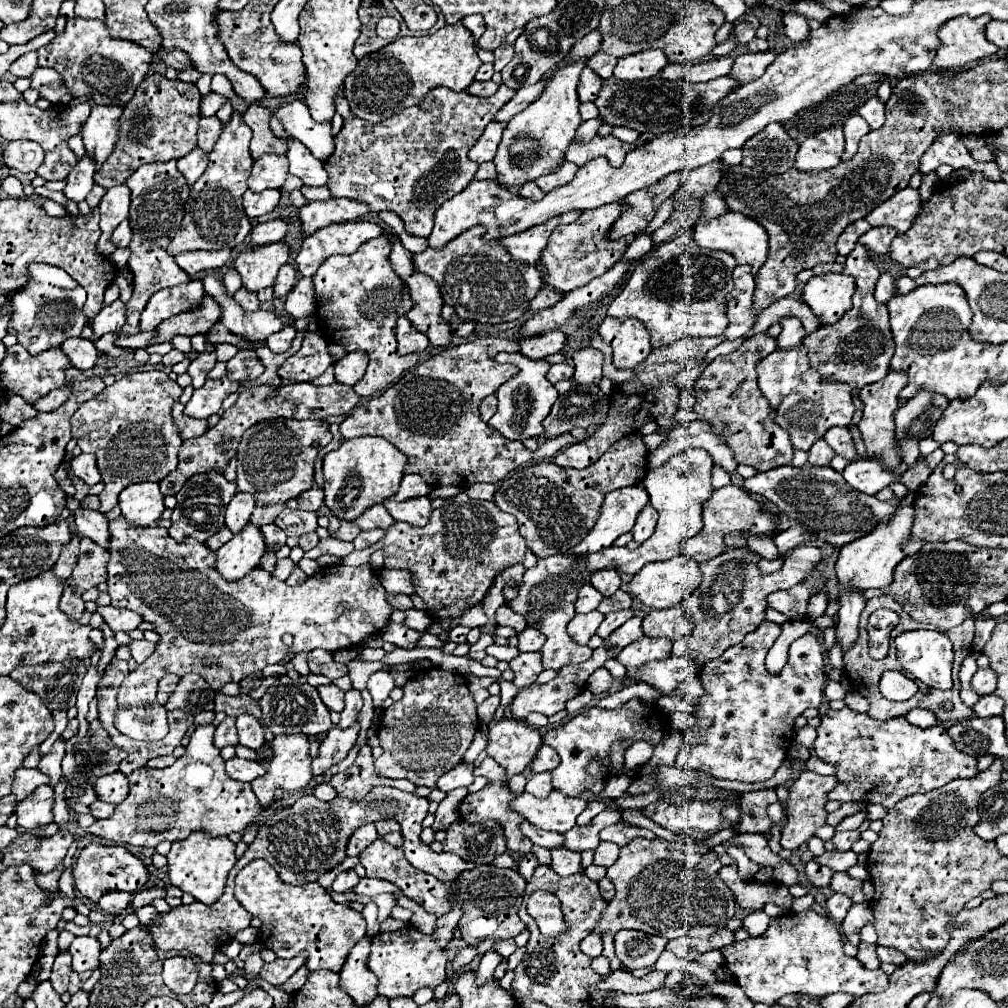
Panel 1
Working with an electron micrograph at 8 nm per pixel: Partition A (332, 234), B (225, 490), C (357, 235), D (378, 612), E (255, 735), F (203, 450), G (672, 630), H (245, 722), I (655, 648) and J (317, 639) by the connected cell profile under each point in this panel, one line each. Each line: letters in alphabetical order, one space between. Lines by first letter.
A C
B
D J
E H
F
G
I

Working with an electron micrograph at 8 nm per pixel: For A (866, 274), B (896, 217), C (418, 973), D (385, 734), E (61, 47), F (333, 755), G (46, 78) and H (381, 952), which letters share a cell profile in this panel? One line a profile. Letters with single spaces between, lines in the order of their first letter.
A
B
C H
D
E
F
G

